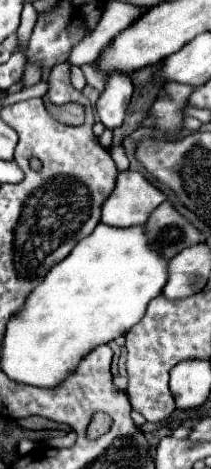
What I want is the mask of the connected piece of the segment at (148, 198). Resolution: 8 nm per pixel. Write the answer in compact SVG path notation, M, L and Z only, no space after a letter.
M123 171L113 193L103 203L101 223L111 227L143 225L161 201L165 201L165 195L139 171Z

